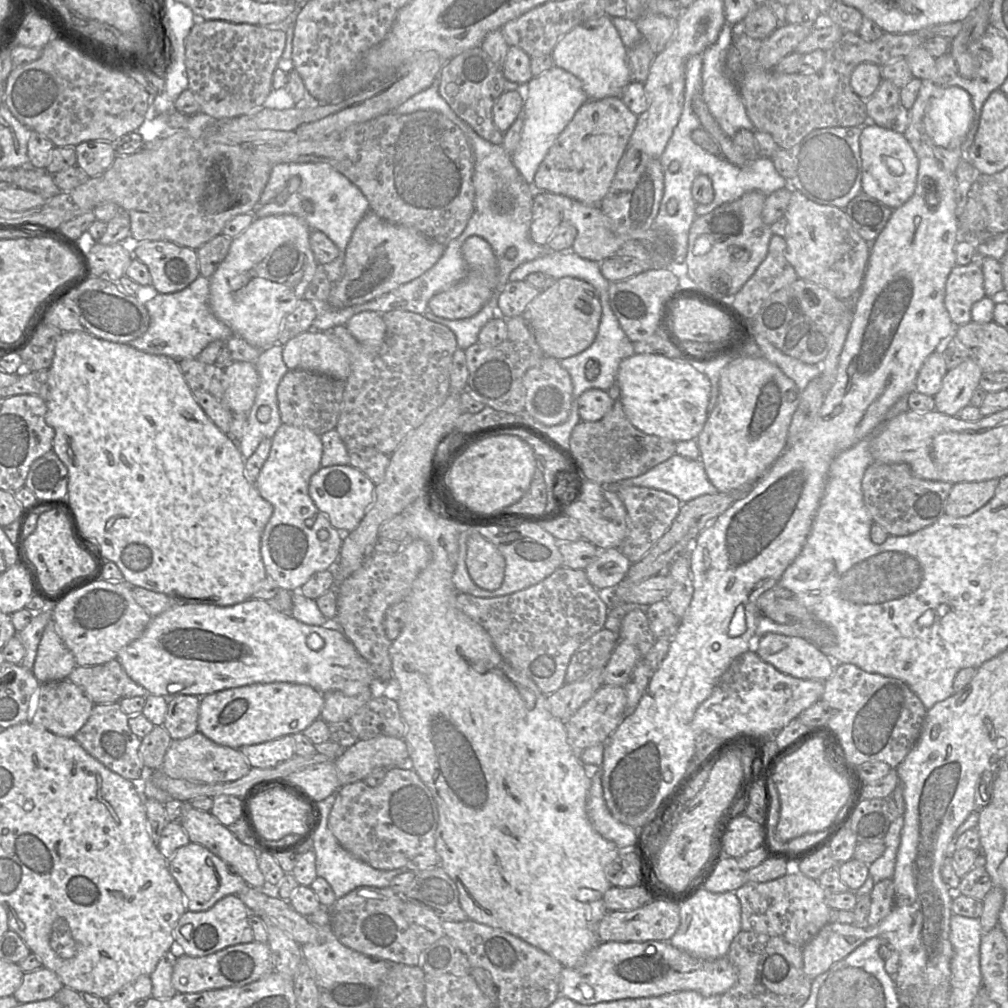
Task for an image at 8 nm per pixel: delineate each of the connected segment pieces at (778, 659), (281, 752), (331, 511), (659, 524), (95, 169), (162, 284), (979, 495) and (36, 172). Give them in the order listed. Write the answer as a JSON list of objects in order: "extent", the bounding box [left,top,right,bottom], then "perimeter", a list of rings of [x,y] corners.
[{"extent":[754,633,836,680],"perimeter":[[[767,633],[755,640],[754,651],[778,671],[800,679],[827,680],[836,663],[803,637]]]},{"extent":[239,735,295,768],"perimeter":[[[286,735],[255,745],[246,745],[239,750],[255,768],[272,768],[295,755],[293,735]]]},{"extent":[308,465,376,533],"perimeter":[[[351,465],[321,467],[309,481],[308,492],[315,506],[324,513],[339,533],[357,528],[374,502],[376,485],[360,470]]]},{"extent":[617,486,682,564],"perimeter":[[[627,486],[618,489],[617,494],[626,508],[626,537],[619,549],[634,564],[665,534],[678,515],[682,503],[667,492],[646,487]]]},{"extent":[74,140,116,177],"perimeter":[[[104,140],[84,141],[74,147],[76,166],[84,170],[89,177],[104,173],[116,158],[116,152],[111,142]]]},{"extent":[134,241,200,294],"perimeter":[[[169,241],[142,242],[134,257],[147,266],[151,285],[162,294],[181,291],[200,275],[196,250]]]},{"extent":[945,479,1000,517],"perimeter":[[[1000,479],[954,484],[946,500],[945,514],[951,517],[966,517],[983,506],[994,496]]]},{"extent":[13,165,61,200],"perimeter":[[[32,165],[13,169],[13,183],[16,187],[39,194],[46,200],[61,192],[53,180],[53,175],[46,169],[38,169]]]}]

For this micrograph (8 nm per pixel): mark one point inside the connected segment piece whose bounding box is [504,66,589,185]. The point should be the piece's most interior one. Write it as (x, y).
(552, 99)

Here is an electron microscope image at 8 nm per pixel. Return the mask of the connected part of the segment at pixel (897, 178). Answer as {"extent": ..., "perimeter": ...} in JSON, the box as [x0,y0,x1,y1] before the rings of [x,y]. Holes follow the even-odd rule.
{"extent":[860,121,918,209],"perimeter":[[[869,121],[860,136],[860,155],[863,193],[879,200],[890,209],[896,209],[910,199],[916,187],[918,158],[904,134]],[[886,157],[900,160],[904,166],[904,172],[901,175],[891,174],[884,164]]]}

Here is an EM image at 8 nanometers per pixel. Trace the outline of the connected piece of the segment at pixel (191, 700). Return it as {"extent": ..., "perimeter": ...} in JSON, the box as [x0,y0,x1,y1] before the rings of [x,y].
{"extent":[163,695,200,739],"perimeter":[[[179,695],[169,700],[163,726],[172,739],[184,739],[198,731],[200,699],[196,695]]]}

